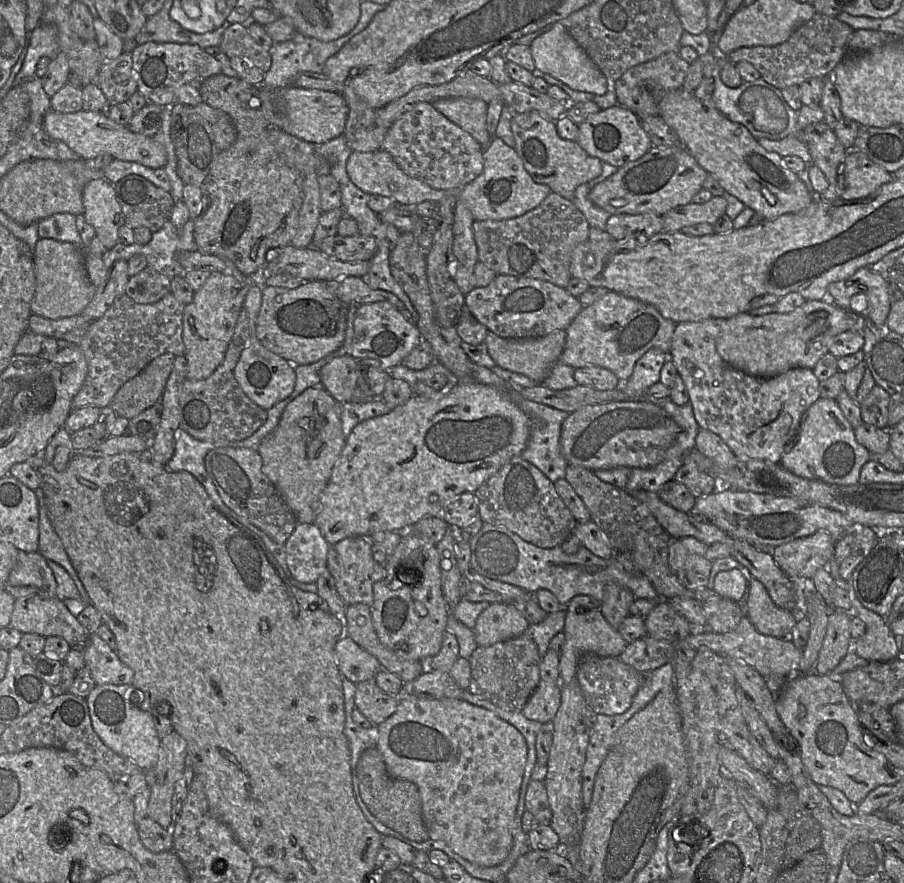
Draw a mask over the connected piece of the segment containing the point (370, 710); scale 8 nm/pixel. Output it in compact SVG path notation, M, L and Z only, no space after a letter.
M374 679L356 683L355 705L376 726L394 714L399 697L383 692Z

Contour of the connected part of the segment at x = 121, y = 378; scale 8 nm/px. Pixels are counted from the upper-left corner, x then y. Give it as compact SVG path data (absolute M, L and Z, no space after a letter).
M172 293L155 304L139 304L124 294L101 318L91 322L79 344L88 373L81 390L72 400L72 410L85 406L108 407L122 385L138 375L152 360L166 353L185 355L184 307Z

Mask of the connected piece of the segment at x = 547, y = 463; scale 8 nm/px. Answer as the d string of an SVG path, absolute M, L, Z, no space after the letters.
M472 365L472 379L476 382L494 386L505 392L513 402L528 415L530 419L530 436L526 448L520 457L536 466L552 482L565 477L567 461L560 445L561 429L569 413L544 404L529 401L520 394L521 388L513 388L506 381L499 378L491 369L479 365Z

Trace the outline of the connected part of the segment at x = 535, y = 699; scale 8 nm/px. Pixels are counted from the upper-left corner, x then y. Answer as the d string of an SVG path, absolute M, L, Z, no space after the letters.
M540 680L521 712L530 720L551 723L560 704L561 685Z

